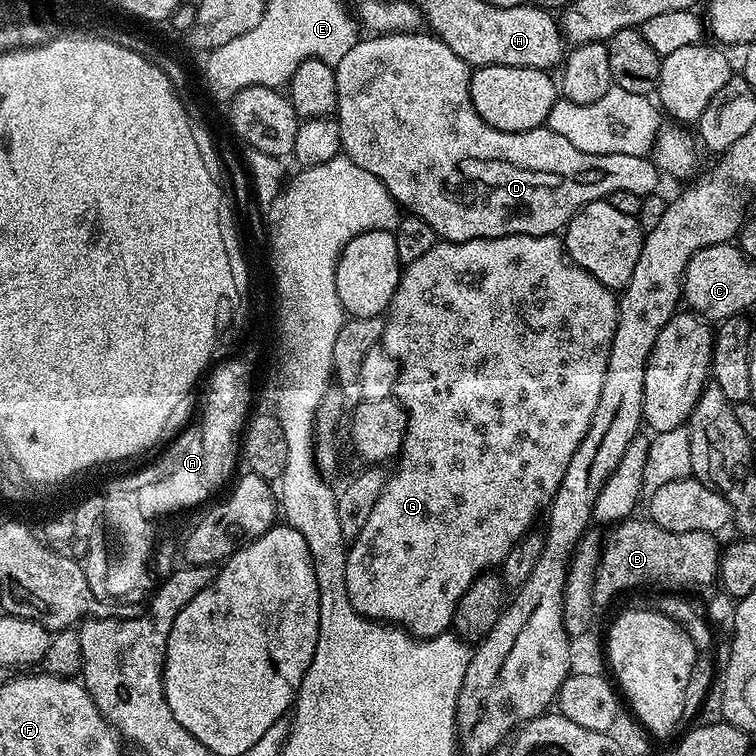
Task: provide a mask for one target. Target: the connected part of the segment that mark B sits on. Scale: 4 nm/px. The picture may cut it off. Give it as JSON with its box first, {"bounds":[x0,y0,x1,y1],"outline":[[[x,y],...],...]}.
{"bounds":[594,518,722,609],"outline":[[[651,518],[621,520],[611,529],[603,541],[598,562],[598,574],[594,578],[594,602],[597,609],[611,602],[615,596],[628,592],[631,588],[652,588],[648,590],[688,590],[684,588],[708,588],[717,583],[720,574],[720,554],[722,544],[710,532],[671,532],[658,526]]]}

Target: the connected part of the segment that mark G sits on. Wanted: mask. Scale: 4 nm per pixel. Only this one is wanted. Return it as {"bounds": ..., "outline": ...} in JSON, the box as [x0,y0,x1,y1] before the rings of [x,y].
{"bounds":[344,235,618,638],"outline":[[[559,235],[550,236],[503,236],[502,238],[490,238],[489,240],[445,240],[437,242],[427,254],[422,254],[422,258],[417,258],[415,262],[410,262],[401,271],[400,281],[394,290],[394,298],[390,302],[384,321],[384,339],[382,347],[396,359],[396,364],[400,367],[400,373],[396,379],[395,399],[406,410],[408,415],[408,425],[406,426],[406,438],[404,445],[400,448],[400,454],[395,461],[394,471],[389,475],[388,485],[382,490],[378,502],[374,502],[374,510],[370,510],[370,519],[366,521],[366,526],[362,526],[362,534],[358,534],[356,540],[351,541],[348,550],[348,560],[344,563],[344,581],[350,602],[358,614],[368,617],[369,620],[378,620],[389,624],[397,625],[417,638],[427,638],[438,636],[442,632],[447,632],[452,628],[452,615],[466,590],[472,583],[483,576],[485,572],[495,569],[514,550],[514,546],[522,539],[527,532],[533,531],[536,515],[541,515],[542,509],[551,504],[552,496],[558,490],[563,476],[566,474],[566,466],[570,466],[570,458],[574,458],[574,450],[586,438],[586,430],[590,430],[590,418],[594,418],[594,409],[598,407],[598,394],[602,394],[602,382],[606,379],[606,362],[610,362],[610,342],[614,342],[614,330],[616,329],[616,306],[618,296],[613,289],[602,286],[598,278],[586,274],[578,265],[573,264],[568,259],[564,251],[564,242]]]}

